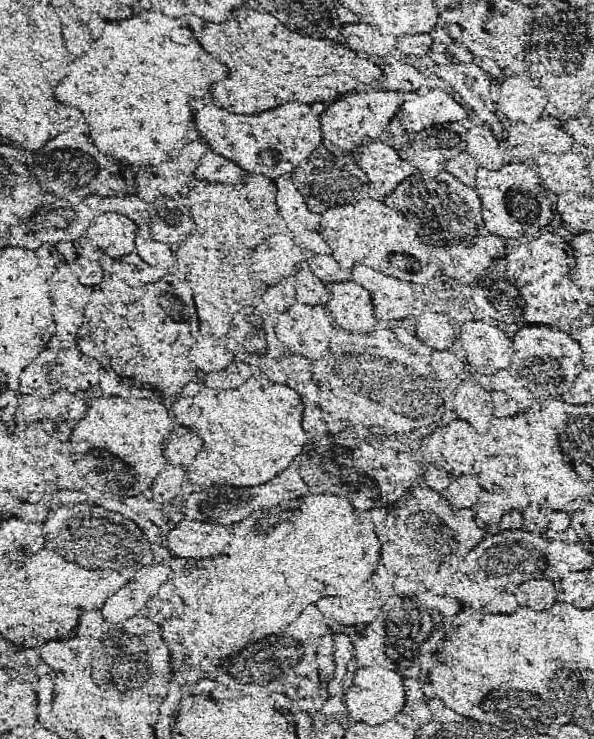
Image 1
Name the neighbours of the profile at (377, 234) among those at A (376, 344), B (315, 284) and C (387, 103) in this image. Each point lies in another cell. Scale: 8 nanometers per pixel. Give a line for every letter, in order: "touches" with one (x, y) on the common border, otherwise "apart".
A: apart
B: apart
C: apart

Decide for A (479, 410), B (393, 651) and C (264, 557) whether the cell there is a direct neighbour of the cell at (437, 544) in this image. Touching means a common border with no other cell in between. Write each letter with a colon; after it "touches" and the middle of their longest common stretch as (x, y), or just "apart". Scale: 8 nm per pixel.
A: apart
B: touches (380, 611)
C: touches (371, 572)

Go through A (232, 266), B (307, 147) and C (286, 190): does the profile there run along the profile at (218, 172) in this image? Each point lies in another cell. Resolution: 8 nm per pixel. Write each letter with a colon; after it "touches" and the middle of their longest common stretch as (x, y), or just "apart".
A: touches (222, 181)
B: touches (228, 159)
C: apart

